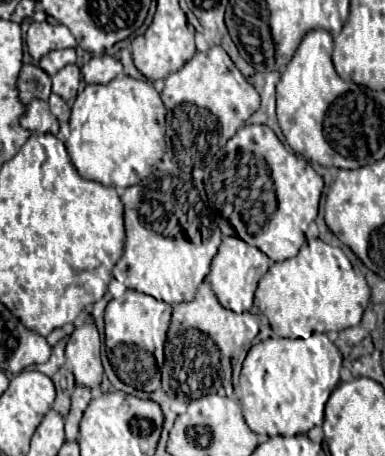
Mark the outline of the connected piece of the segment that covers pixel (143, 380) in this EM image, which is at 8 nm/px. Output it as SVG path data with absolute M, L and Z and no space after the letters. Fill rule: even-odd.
M113 282L113 284L115 287L113 286L110 302L108 302L106 312L102 316L104 318L104 330L100 334L102 343L101 361L104 373L117 390L135 396L136 392L152 394L147 392L154 392L156 388L160 388L160 372L156 368L154 340L152 340L154 334L152 332L154 330L168 330L172 308L166 302L160 302L160 300L148 296L148 294L126 288L122 282ZM104 336L106 336L106 348Z

